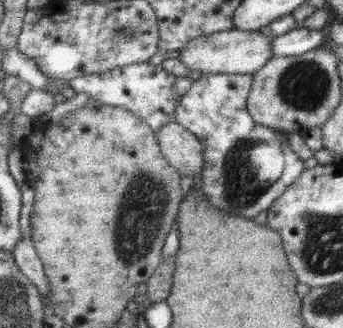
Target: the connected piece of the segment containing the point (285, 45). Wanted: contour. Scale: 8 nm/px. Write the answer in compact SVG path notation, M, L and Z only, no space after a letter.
M298 27L270 39L270 53L272 57L297 56L320 47L326 37L322 30L309 30Z

